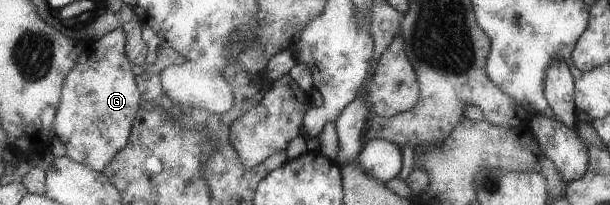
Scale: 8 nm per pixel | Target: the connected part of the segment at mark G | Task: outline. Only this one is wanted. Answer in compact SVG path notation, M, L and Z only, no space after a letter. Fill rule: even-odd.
M115 28L100 39L85 43L83 48L83 56L67 73L68 81L64 81L64 97L60 97L58 109L55 111L56 137L64 145L66 156L88 169L102 172L115 153L130 139L131 128L134 127L143 98L136 85L135 76L130 71L132 63L126 56L126 37L122 28Z

